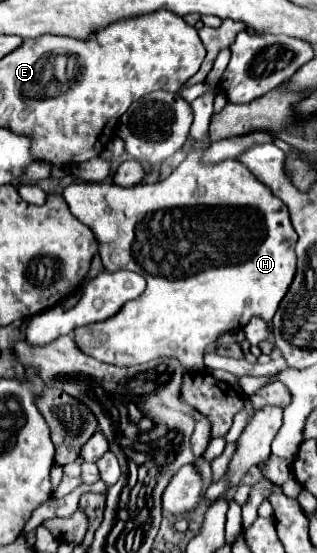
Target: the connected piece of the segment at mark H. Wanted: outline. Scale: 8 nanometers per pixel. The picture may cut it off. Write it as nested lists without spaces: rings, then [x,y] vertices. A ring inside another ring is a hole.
[[[224,48],[204,80],[210,90],[192,102],[194,122],[190,134],[196,138],[196,150],[188,154],[188,158],[174,168],[168,178],[130,188],[108,182],[92,182],[70,184],[64,190],[64,200],[68,202],[72,214],[94,232],[104,270],[116,270],[116,264],[110,260],[110,252],[114,248],[124,248],[130,252],[126,270],[146,278],[144,294],[132,302],[126,302],[116,316],[74,330],[76,346],[100,362],[114,366],[136,366],[156,358],[176,358],[184,370],[204,370],[202,356],[206,348],[212,346],[220,334],[246,326],[252,316],[260,316],[266,322],[272,320],[294,278],[296,232],[290,224],[288,208],[264,184],[260,184],[242,162],[218,162],[214,166],[200,164],[202,152],[210,146],[206,134],[212,116],[214,88],[220,84],[228,60],[230,50]]]

